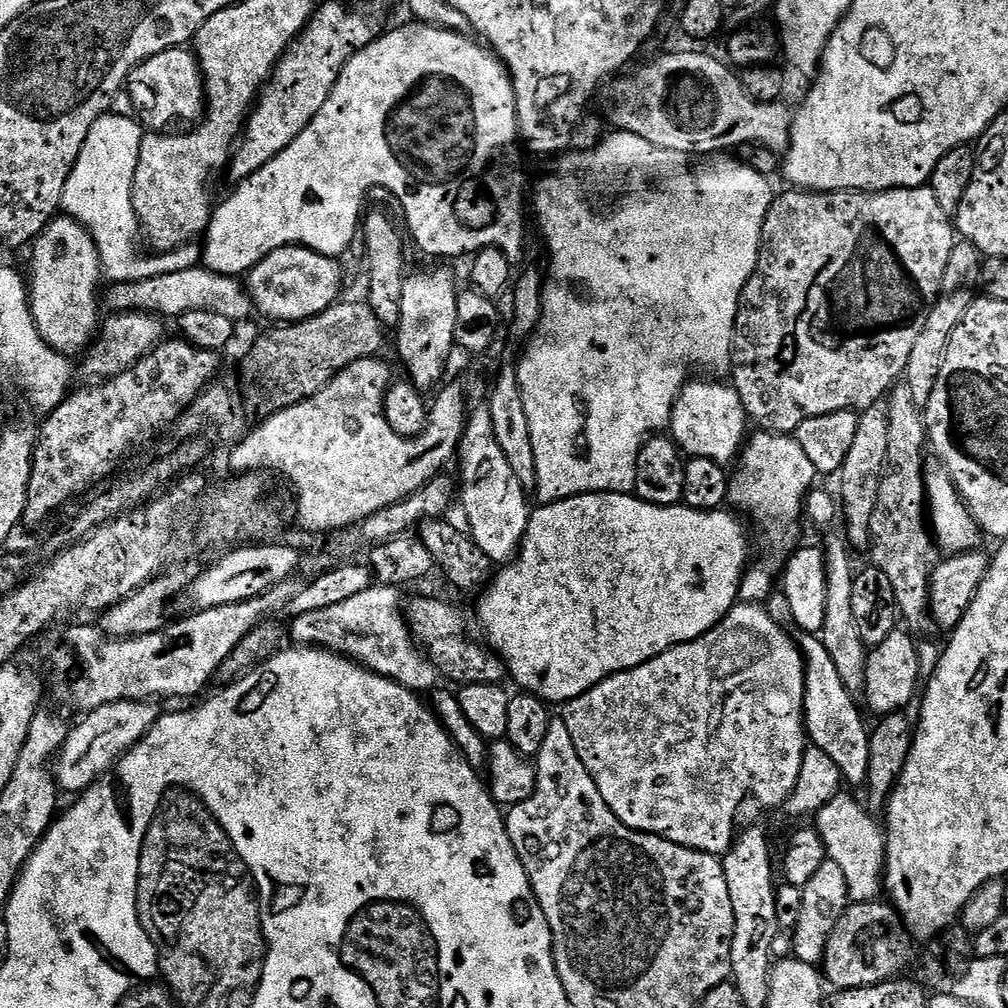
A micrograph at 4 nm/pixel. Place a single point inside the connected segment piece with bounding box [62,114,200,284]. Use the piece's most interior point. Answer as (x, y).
(98, 194)

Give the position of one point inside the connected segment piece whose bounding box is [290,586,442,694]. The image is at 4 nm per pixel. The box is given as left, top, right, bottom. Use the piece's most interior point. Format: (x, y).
(371, 629)

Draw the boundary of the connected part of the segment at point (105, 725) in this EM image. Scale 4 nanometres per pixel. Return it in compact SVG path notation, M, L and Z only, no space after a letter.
M119 700L110 702L106 706L98 706L98 710L87 713L80 725L73 727L68 733L68 738L63 746L60 747L60 754L54 761L54 775L56 778L57 789L61 793L72 792L79 794L85 792L88 787L109 775L115 769L120 757L126 755L142 739L160 719L161 709L156 709L155 703L147 700Z

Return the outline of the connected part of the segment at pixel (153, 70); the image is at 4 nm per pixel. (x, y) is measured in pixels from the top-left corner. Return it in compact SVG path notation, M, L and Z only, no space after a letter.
M184 46L154 54L154 58L138 65L128 75L126 96L127 92L133 106L140 111L139 123L148 132L171 129L171 124L179 120L199 121L206 111L204 75L200 72L200 61Z

